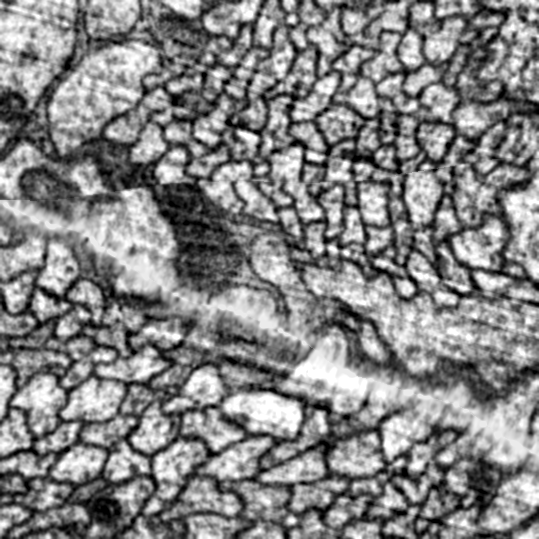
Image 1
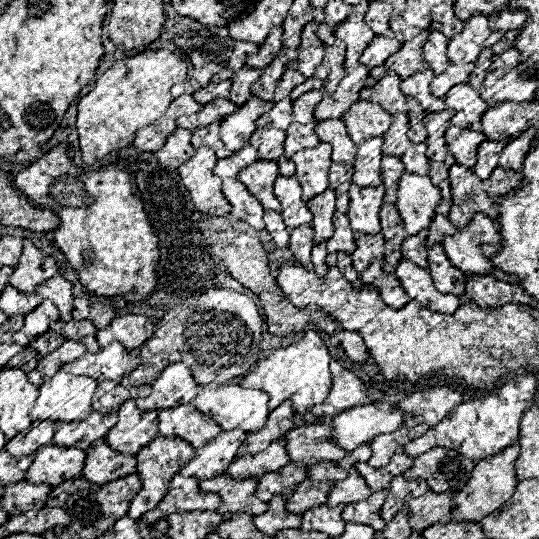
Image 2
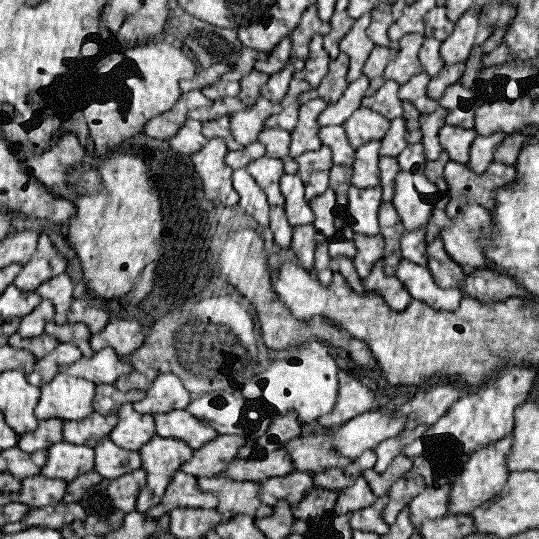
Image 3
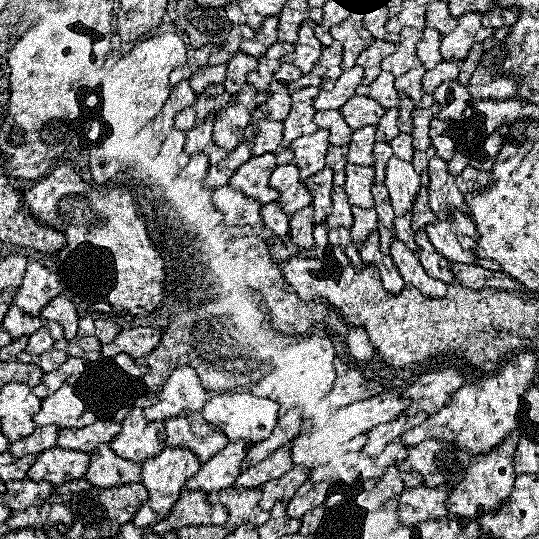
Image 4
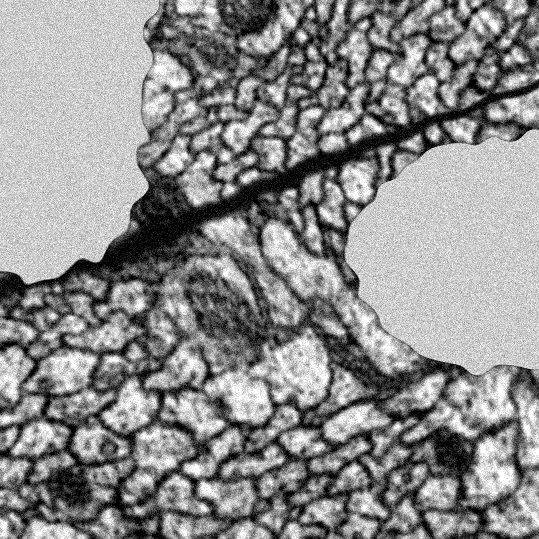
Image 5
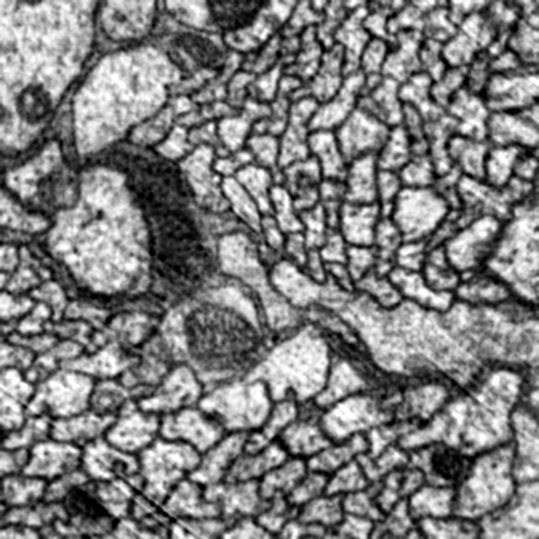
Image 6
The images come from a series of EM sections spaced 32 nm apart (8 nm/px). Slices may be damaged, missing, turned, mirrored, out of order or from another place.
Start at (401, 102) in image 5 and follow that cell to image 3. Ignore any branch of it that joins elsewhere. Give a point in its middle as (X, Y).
(385, 101)

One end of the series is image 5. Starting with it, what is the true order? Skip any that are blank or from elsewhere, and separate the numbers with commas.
5, 6, 3, 2, 4, 1

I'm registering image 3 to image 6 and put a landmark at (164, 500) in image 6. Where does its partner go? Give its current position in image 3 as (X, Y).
(164, 490)

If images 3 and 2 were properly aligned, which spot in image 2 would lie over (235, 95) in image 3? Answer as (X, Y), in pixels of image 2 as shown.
(226, 94)

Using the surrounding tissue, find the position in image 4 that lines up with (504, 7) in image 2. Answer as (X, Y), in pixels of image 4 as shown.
(497, 1)

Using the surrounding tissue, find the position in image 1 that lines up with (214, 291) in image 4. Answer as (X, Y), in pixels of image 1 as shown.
(223, 277)

